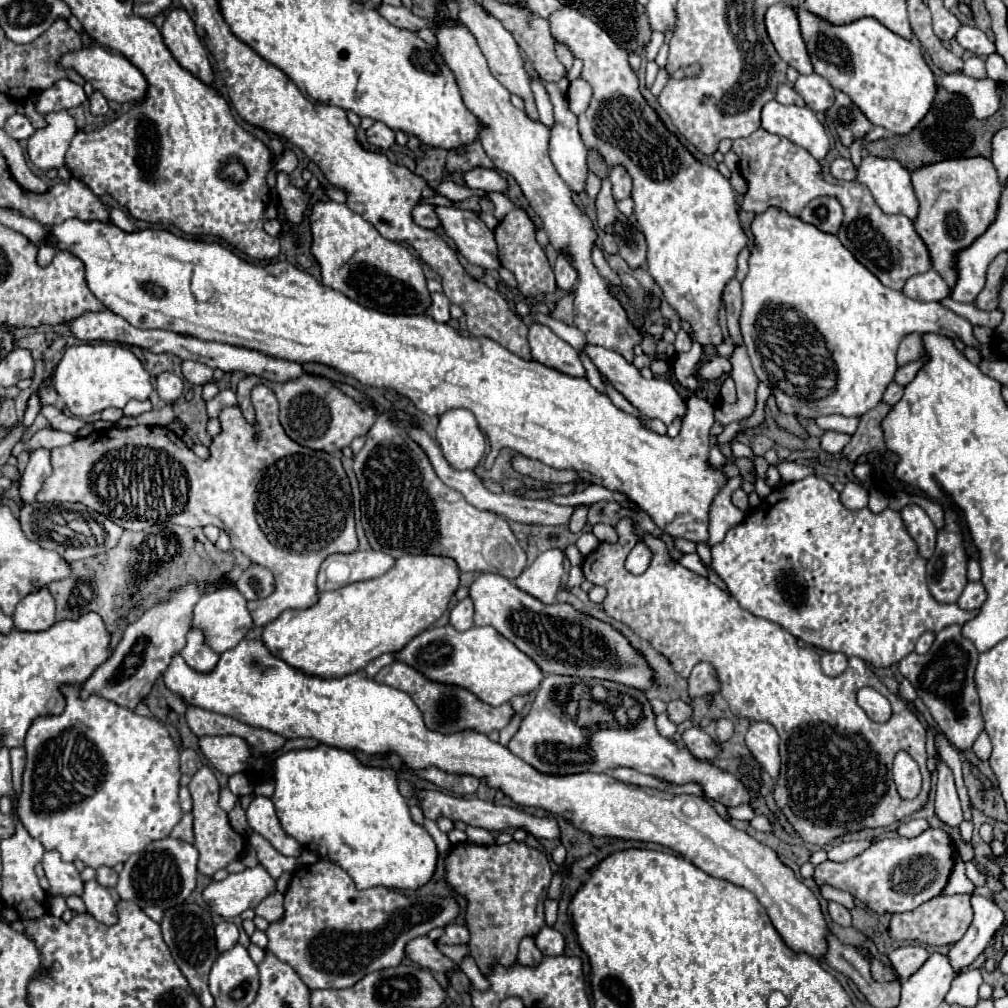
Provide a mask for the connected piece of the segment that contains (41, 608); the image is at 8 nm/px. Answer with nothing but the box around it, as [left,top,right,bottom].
[14,586,56,632]

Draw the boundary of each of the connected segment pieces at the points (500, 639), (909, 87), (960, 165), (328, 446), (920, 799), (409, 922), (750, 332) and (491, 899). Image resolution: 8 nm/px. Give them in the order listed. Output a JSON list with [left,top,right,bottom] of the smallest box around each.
[[394,624,544,706],[794,6,936,134],[912,158,1002,284],[236,374,378,452],[582,516,930,846],[266,860,458,990],[740,206,990,418],[440,840,552,974]]

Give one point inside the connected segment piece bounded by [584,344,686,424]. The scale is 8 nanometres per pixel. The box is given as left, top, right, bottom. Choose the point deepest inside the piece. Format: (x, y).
(657, 398)

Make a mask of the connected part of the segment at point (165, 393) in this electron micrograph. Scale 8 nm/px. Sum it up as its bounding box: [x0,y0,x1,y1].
[156,372,182,404]

